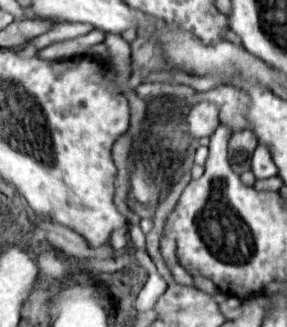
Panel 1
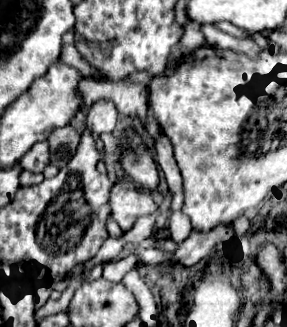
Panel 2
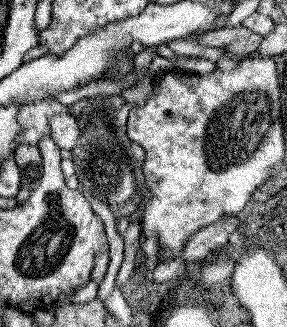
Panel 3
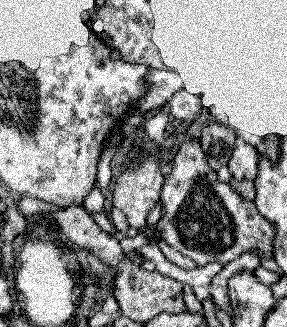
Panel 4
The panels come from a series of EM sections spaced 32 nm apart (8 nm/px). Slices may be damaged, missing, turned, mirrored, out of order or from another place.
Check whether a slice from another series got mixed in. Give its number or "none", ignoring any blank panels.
none

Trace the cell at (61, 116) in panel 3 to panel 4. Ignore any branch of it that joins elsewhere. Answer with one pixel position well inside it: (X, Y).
(186, 106)

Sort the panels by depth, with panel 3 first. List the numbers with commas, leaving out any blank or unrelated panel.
3, 1, 2, 4

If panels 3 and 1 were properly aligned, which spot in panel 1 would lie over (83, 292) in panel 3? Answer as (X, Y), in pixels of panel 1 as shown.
(187, 277)

